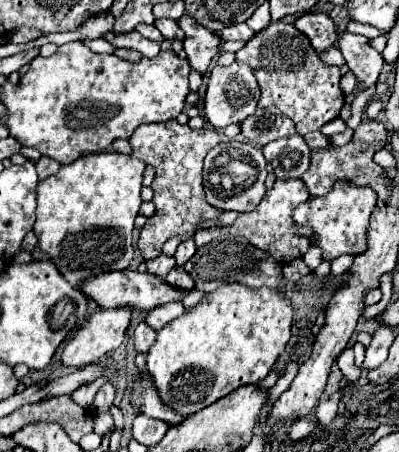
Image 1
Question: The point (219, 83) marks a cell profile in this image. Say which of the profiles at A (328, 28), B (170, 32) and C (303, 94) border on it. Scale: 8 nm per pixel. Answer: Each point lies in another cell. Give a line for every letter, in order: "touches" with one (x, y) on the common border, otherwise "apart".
A: apart
B: apart
C: touches (255, 78)

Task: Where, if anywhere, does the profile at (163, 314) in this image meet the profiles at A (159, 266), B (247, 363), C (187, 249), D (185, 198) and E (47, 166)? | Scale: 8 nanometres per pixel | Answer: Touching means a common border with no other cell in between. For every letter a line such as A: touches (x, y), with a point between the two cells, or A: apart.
A: apart
B: touches (171, 321)
C: apart
D: apart
E: apart

